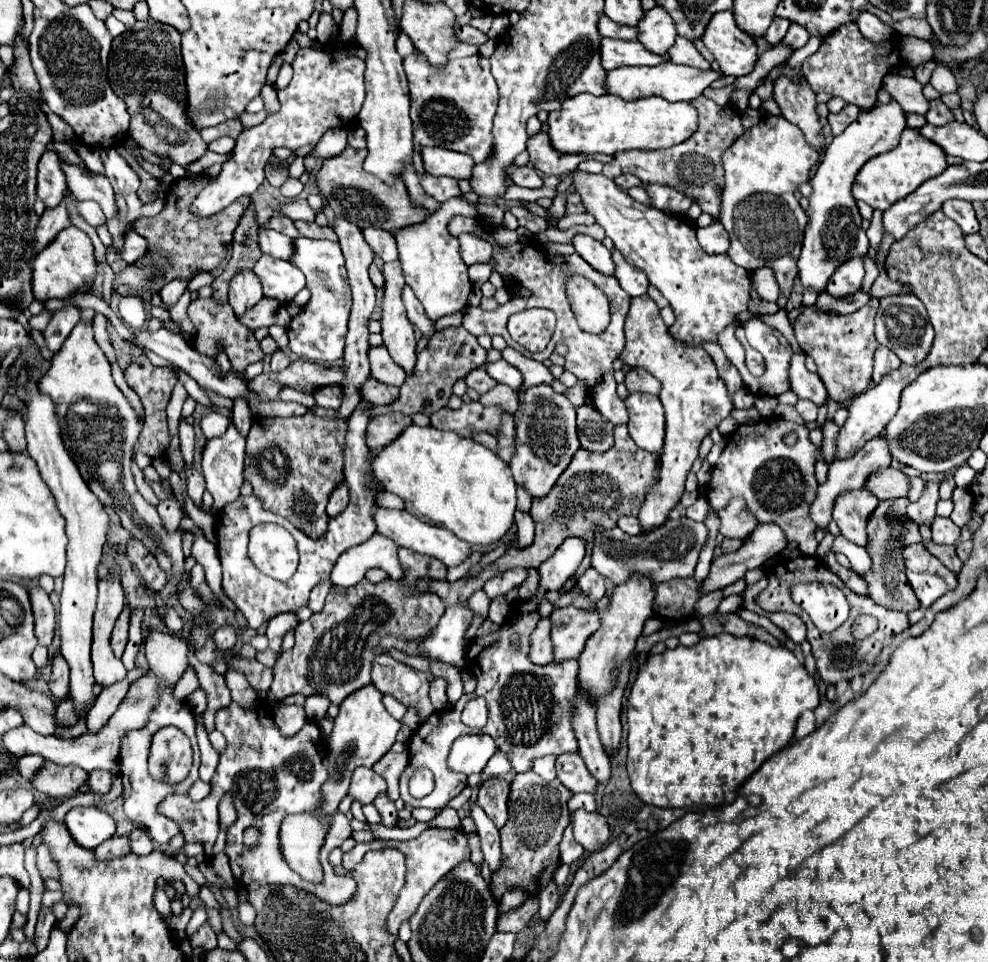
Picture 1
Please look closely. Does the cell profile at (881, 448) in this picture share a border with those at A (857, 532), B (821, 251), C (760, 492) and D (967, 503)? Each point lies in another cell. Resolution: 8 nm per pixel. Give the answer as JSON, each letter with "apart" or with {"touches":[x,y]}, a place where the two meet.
{"A":{"touches":[838,494]},"B":"apart","C":{"touches":[811,506]},"D":"apart"}

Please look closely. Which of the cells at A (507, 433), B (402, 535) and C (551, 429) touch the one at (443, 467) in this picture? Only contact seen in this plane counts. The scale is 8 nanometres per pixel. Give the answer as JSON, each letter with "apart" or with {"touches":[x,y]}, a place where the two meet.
{"A":{"touches":[502,458]},"B":{"touches":[439,526]},"C":{"touches":[512,474]}}

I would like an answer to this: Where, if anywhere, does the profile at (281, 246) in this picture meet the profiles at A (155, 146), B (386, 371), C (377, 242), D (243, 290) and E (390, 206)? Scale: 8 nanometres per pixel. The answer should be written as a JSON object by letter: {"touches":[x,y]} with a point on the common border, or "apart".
{"A":"apart","B":"apart","C":"apart","D":"apart","E":"apart"}

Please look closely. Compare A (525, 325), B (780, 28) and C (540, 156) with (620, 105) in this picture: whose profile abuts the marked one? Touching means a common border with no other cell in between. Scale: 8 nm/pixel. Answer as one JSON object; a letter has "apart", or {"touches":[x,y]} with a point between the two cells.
{"A":"apart","B":"apart","C":{"touches":[574,154]}}

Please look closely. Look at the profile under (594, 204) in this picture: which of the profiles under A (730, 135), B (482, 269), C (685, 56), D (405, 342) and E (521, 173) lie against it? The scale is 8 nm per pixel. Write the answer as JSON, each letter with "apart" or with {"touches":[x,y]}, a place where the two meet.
{"A":{"touches":[607,176]},"B":"apart","C":"apart","D":"apart","E":"apart"}

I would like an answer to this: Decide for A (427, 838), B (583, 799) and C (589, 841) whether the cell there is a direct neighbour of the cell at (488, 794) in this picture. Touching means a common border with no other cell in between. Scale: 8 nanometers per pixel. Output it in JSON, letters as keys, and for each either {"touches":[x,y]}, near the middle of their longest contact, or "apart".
{"A":"apart","B":"apart","C":"apart"}

